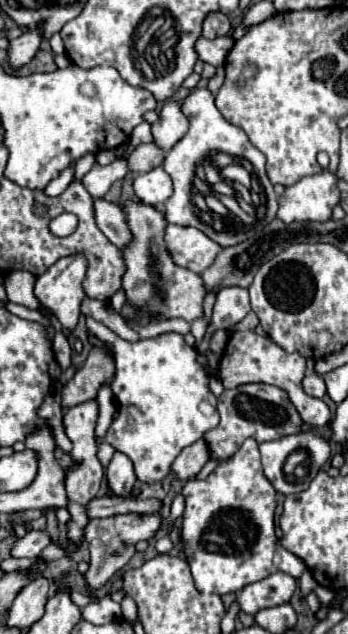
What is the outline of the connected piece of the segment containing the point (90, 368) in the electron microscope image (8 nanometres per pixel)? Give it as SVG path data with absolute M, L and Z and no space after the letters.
M106 346L104 348L92 348L82 368L76 370L76 374L70 378L70 382L64 386L62 406L70 408L84 400L96 398L96 392L102 384L110 384L114 376L114 362L108 356Z

